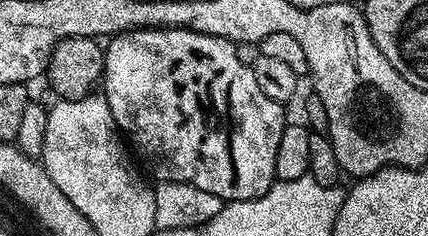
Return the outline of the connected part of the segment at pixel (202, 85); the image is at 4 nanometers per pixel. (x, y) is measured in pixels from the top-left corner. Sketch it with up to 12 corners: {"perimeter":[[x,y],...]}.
{"perimeter":[[135,28],[104,95],[159,181],[276,183],[288,117],[234,41]]}

